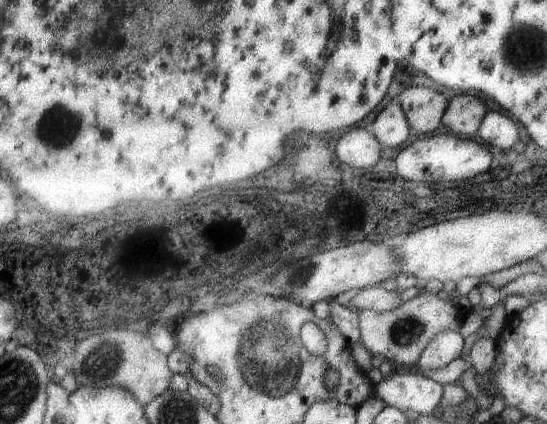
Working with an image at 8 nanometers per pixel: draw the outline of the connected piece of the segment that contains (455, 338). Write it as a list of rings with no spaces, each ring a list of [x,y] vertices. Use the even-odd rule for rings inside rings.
[[[443,331],[435,335],[425,347],[416,368],[429,371],[441,369],[463,353],[464,337],[459,331]]]

